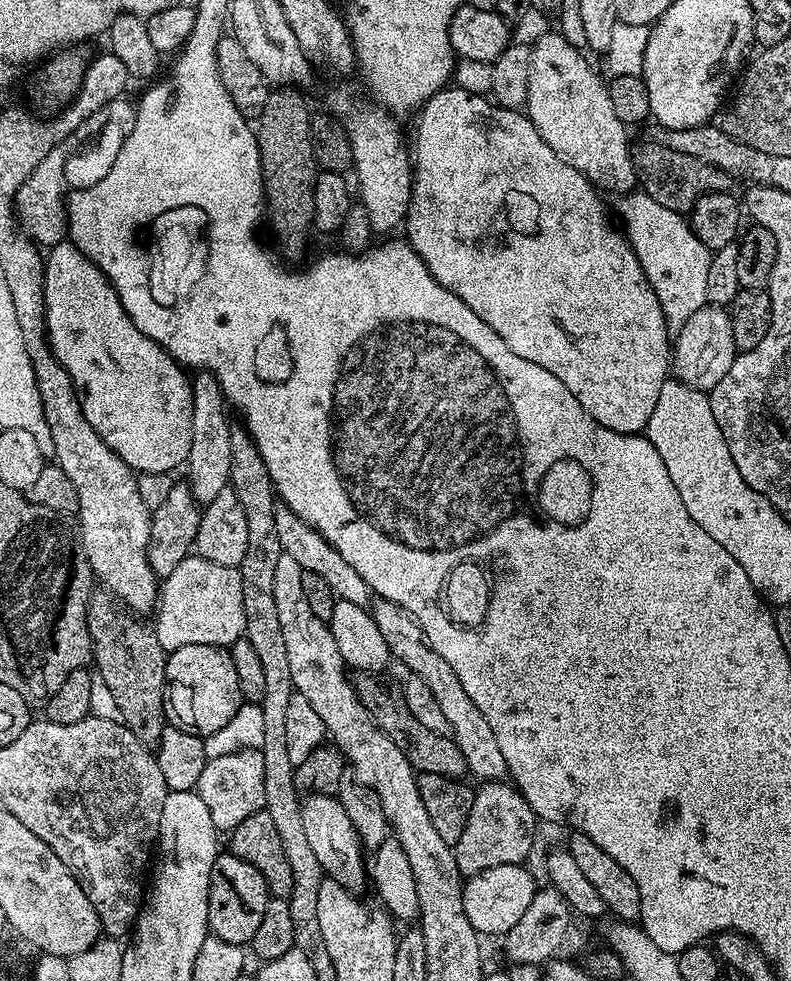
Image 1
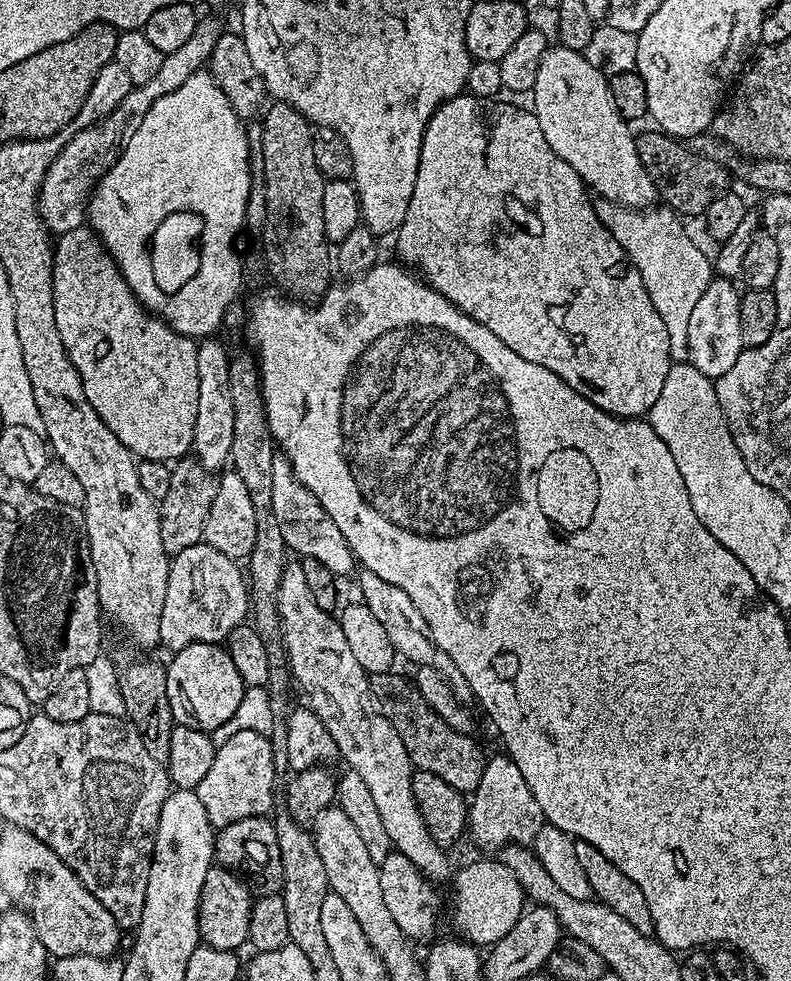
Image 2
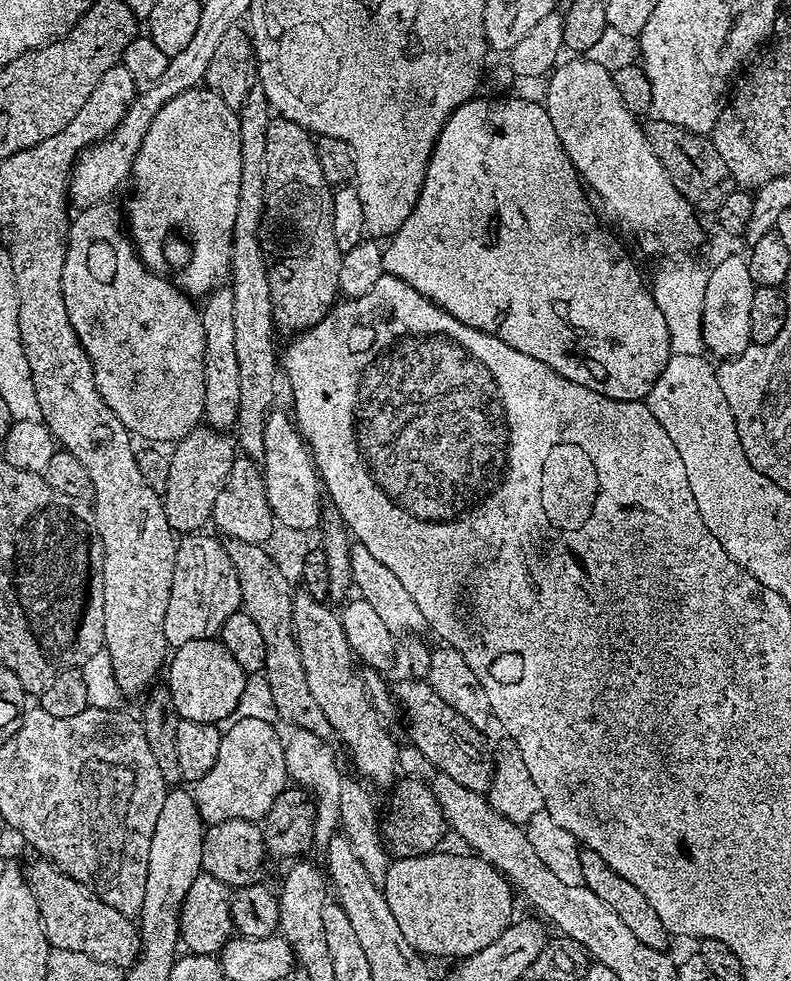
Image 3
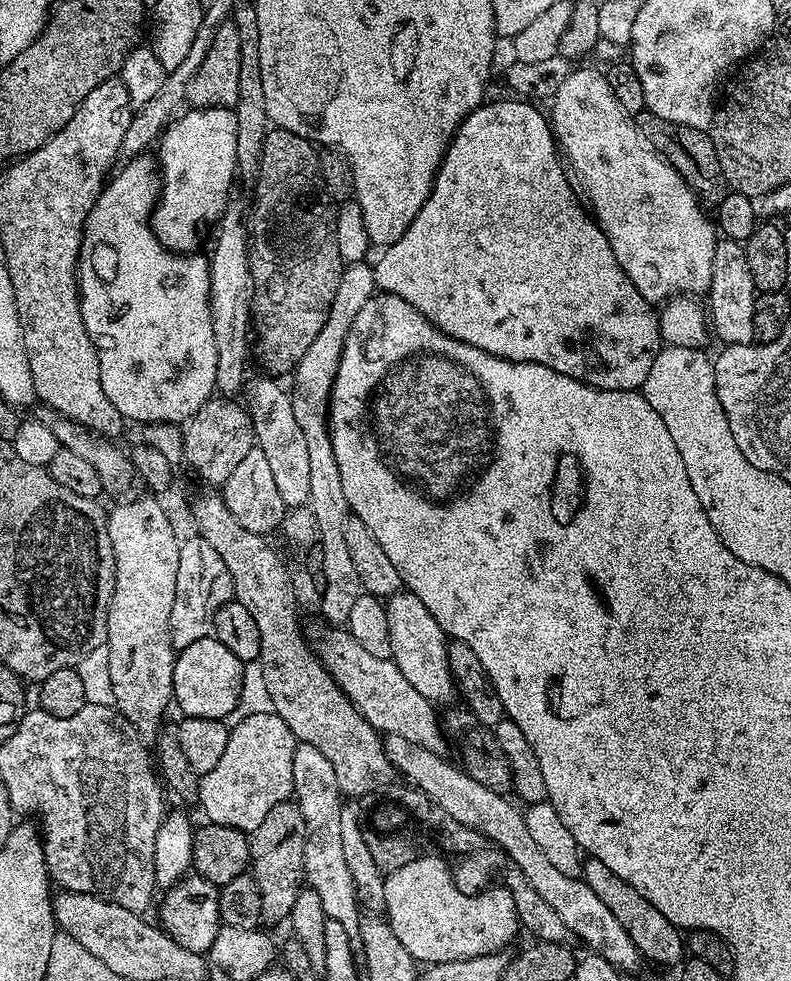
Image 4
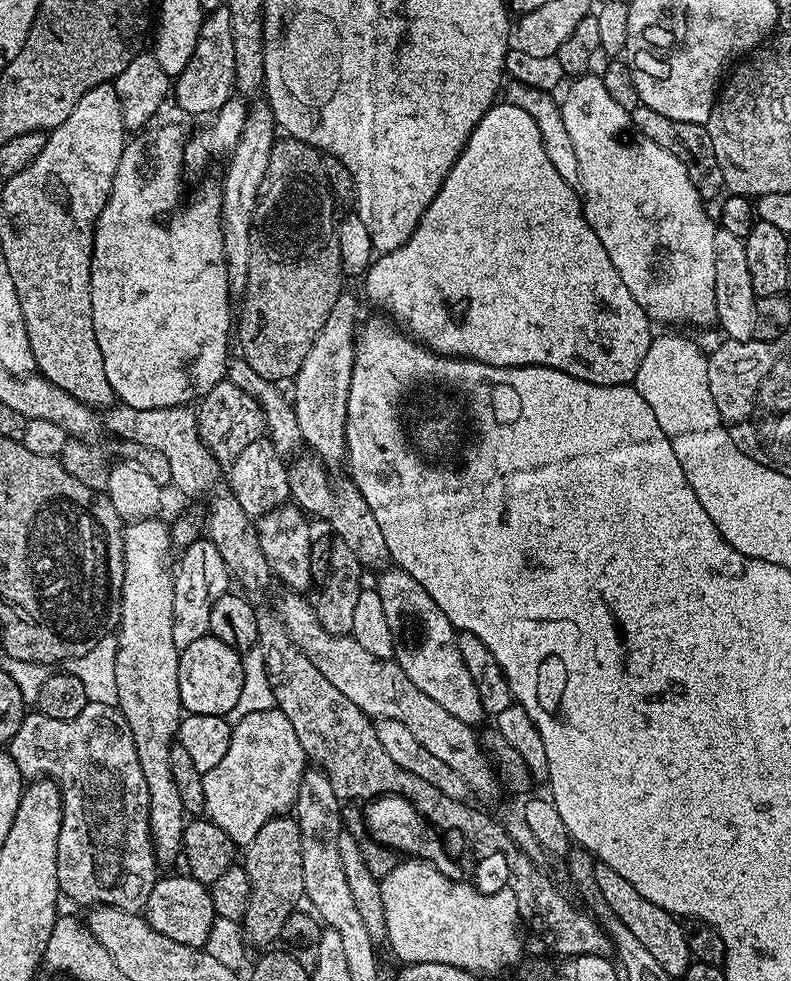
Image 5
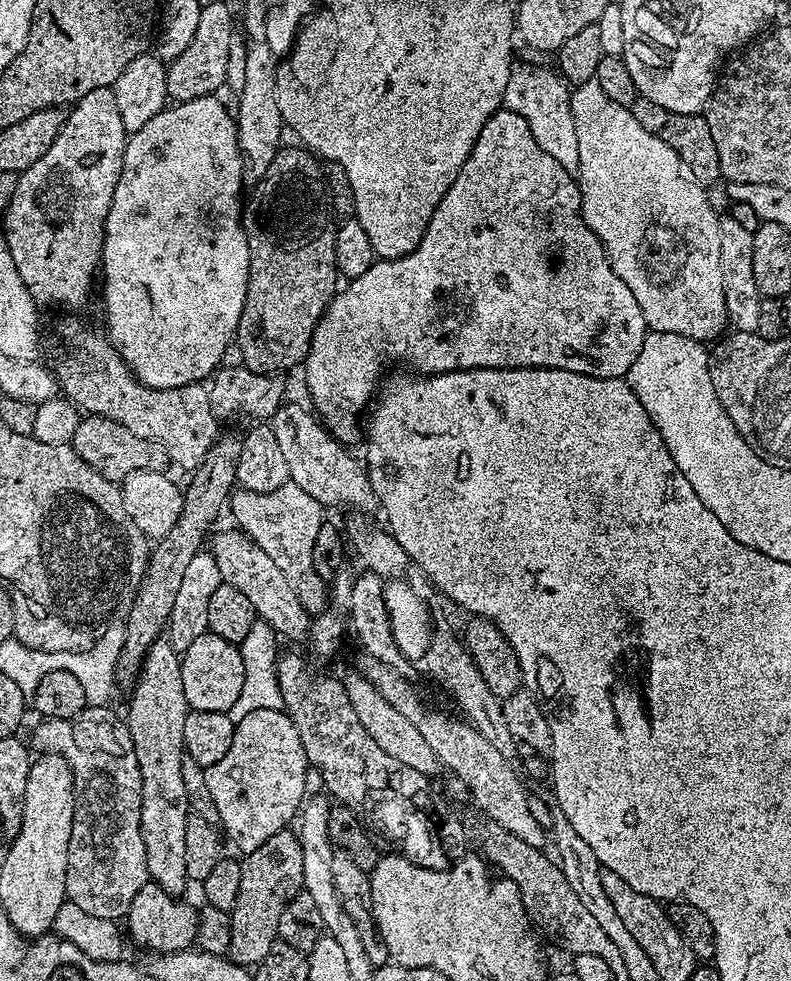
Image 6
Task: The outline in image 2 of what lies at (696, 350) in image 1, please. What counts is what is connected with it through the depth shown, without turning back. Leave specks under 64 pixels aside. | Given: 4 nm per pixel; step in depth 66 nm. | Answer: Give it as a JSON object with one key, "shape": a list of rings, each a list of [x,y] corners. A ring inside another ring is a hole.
{"shape":[[[713,278],[690,315],[687,363],[713,378],[726,374],[726,370],[730,370],[730,366],[738,362],[740,353],[745,349],[740,318],[742,292],[732,284],[735,283],[728,278]]]}

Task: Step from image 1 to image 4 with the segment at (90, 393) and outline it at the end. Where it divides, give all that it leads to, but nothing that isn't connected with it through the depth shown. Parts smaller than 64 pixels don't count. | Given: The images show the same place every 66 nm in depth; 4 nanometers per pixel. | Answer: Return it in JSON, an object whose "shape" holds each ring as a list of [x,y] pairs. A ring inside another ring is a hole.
{"shape":[[[148,154],[131,157],[127,161],[128,165],[120,173],[117,171],[105,183],[103,192],[100,193],[90,214],[84,220],[84,239],[80,242],[80,259],[76,262],[76,279],[80,294],[82,322],[86,326],[86,334],[90,334],[90,342],[94,342],[96,347],[98,370],[102,378],[102,390],[106,390],[106,398],[110,398],[110,402],[114,402],[114,406],[120,411],[125,421],[137,420],[137,425],[140,426],[146,424],[179,425],[181,422],[188,422],[192,419],[192,416],[204,403],[213,399],[216,392],[218,349],[214,346],[214,326],[212,325],[212,282],[208,273],[210,260],[207,255],[169,252],[167,248],[161,246],[155,234],[152,233],[150,221],[156,201],[160,199],[162,176],[158,171],[157,161],[153,157],[151,160],[150,157],[151,155]]]}

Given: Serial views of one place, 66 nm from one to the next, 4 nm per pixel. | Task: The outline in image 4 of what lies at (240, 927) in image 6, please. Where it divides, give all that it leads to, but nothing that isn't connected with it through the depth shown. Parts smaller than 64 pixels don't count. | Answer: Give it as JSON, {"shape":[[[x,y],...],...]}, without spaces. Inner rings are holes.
{"shape":[[[294,802],[274,806],[258,830],[250,833],[250,875],[258,882],[262,894],[261,917],[272,924],[287,921],[292,915],[294,898],[302,891],[304,878],[304,847],[306,846],[306,818]]]}

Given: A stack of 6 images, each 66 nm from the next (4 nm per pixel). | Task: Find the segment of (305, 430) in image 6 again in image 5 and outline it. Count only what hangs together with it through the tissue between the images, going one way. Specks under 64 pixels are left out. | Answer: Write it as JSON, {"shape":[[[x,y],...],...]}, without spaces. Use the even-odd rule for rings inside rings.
{"shape":[[[311,459],[298,461],[296,469],[295,466],[291,469],[288,478],[291,499],[305,513],[313,517],[321,516],[340,535],[337,536],[339,543],[350,546],[350,551],[354,553],[354,558],[358,558],[361,566],[368,567],[369,564],[370,567],[376,568],[379,564],[387,565],[390,557],[386,538],[382,538],[382,530],[378,522],[374,522],[374,514],[370,506],[366,506],[366,498],[362,498],[351,479],[332,481],[327,470],[323,468],[325,465],[319,459]]]}

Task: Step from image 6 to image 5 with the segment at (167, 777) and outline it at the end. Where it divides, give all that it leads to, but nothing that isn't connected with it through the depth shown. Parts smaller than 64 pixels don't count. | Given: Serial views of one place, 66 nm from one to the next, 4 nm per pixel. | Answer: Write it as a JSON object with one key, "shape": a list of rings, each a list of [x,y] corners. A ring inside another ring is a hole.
{"shape":[[[160,518],[134,520],[125,527],[124,530],[124,584],[120,587],[120,599],[118,601],[118,616],[120,612],[120,632],[115,633],[116,637],[116,661],[114,662],[114,678],[118,681],[118,707],[120,713],[126,718],[130,726],[130,734],[134,734],[134,750],[138,750],[138,763],[142,765],[142,774],[146,774],[146,786],[150,794],[150,818],[148,825],[152,831],[152,852],[156,856],[157,865],[172,864],[179,861],[182,856],[182,845],[184,842],[184,826],[186,823],[186,813],[182,806],[182,798],[178,794],[178,786],[174,786],[174,778],[170,774],[170,750],[172,745],[177,743],[177,732],[182,719],[182,709],[180,706],[180,695],[178,694],[178,662],[180,661],[180,649],[174,646],[174,579],[173,569],[168,568],[167,552],[173,551],[172,538],[169,525],[165,525]]]}

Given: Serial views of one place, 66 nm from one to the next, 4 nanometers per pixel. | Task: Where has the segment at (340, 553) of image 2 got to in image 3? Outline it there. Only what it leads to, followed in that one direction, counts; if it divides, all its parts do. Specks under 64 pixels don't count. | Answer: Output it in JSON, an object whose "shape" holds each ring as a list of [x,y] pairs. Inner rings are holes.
{"shape":[[[278,410],[271,411],[266,422],[265,433],[263,434],[263,458],[262,471],[264,484],[267,486],[268,505],[272,508],[273,517],[283,526],[296,529],[314,530],[319,527],[322,503],[322,484],[319,473],[315,468],[315,461],[311,456],[304,437],[295,428],[293,419]]]}

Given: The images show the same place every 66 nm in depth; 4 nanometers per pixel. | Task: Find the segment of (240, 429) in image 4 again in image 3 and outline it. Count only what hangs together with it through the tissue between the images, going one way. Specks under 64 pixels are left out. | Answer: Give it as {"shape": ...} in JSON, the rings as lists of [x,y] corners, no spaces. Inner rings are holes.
{"shape":[[[207,426],[194,429],[190,434],[175,443],[174,452],[169,455],[170,482],[162,493],[165,503],[164,513],[170,526],[178,534],[194,534],[201,531],[204,524],[208,524],[212,517],[213,504],[222,492],[225,482],[229,480],[233,462],[238,458],[238,446],[235,439],[228,434],[215,432]]]}

